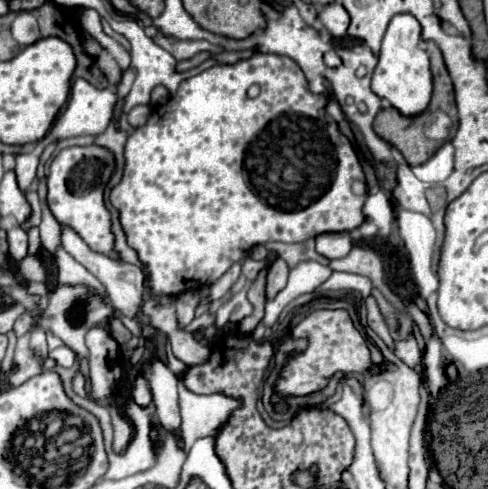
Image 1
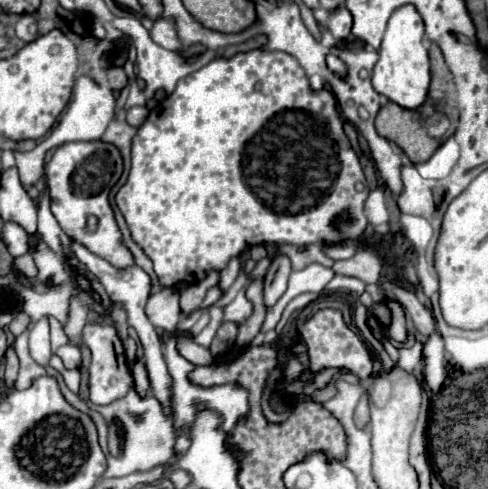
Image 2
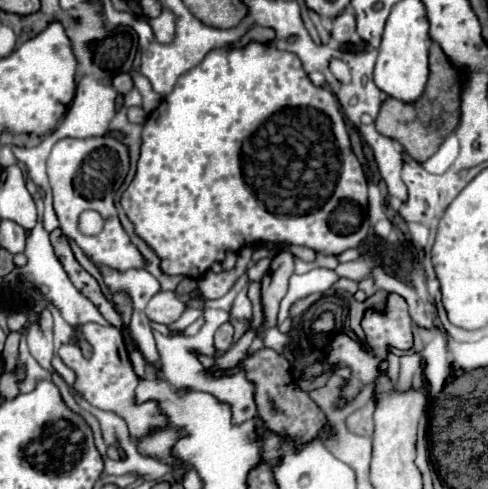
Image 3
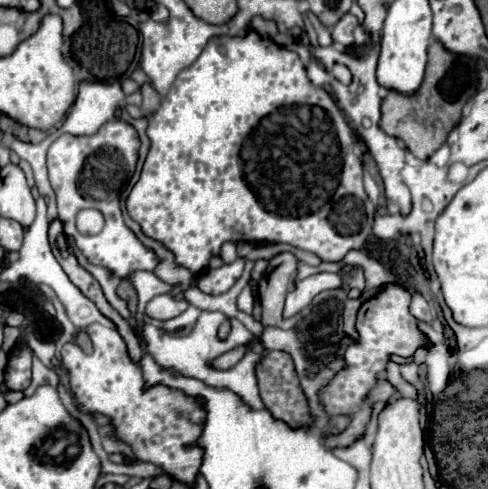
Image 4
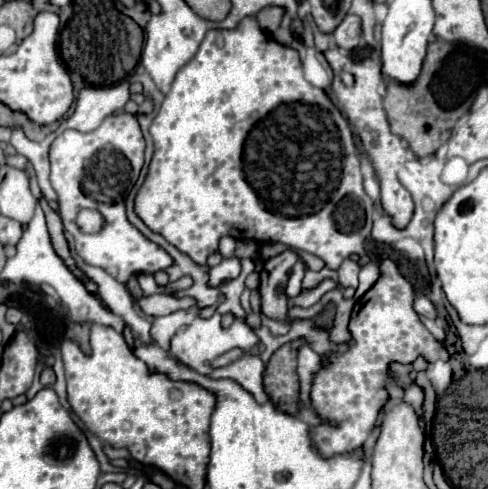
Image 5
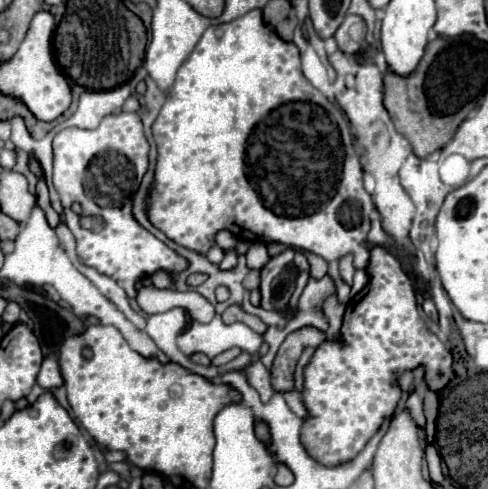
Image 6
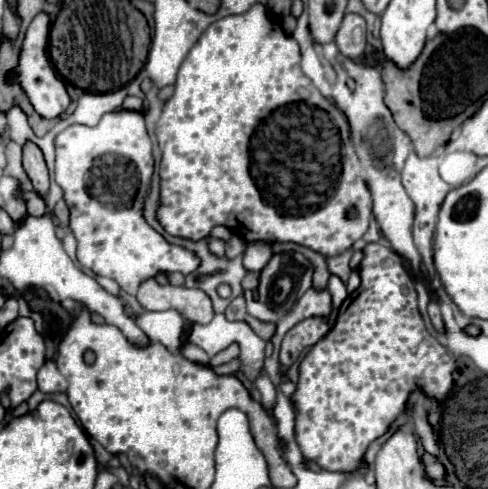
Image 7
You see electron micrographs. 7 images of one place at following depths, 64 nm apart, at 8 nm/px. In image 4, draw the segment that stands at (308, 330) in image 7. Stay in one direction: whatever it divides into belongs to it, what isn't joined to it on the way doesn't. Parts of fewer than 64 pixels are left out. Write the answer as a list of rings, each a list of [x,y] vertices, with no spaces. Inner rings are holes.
[[[272,350],[268,356],[262,358],[262,362],[258,364],[258,384],[260,384],[260,394],[264,400],[264,406],[272,412],[272,416],[288,422],[290,426],[304,426],[304,424],[312,424],[314,418],[308,412],[308,404],[304,400],[304,392],[300,388],[300,380],[298,374],[294,370],[294,362],[292,356],[288,352],[282,350]]]

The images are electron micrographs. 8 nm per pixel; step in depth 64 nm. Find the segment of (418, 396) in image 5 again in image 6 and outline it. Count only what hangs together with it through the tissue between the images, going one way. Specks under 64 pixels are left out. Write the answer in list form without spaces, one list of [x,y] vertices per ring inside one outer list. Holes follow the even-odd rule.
[[[413,391],[410,393],[406,401],[406,407],[409,409],[416,425],[424,428],[426,425],[426,418],[423,412],[422,400],[418,396],[417,392]]]

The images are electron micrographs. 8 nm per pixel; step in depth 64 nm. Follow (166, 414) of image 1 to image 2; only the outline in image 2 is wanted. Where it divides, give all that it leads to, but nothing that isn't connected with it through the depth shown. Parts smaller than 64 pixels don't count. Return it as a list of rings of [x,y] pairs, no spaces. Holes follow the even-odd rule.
[[[72,242],[72,252],[76,254],[76,258],[80,262],[84,262],[88,266],[88,270],[102,282],[102,286],[106,288],[106,294],[110,296],[112,302],[120,302],[126,310],[128,310],[128,324],[136,330],[138,338],[140,338],[140,344],[142,344],[142,360],[146,364],[146,370],[148,370],[148,376],[150,376],[150,386],[152,386],[152,392],[156,392],[156,396],[160,396],[160,400],[164,400],[164,408],[168,408],[170,412],[170,404],[172,404],[172,388],[168,388],[168,370],[166,370],[166,364],[164,364],[164,358],[162,358],[162,350],[160,350],[160,340],[158,340],[158,334],[154,330],[154,326],[150,324],[148,316],[144,314],[144,306],[146,306],[146,300],[150,298],[150,290],[152,290],[152,280],[150,276],[140,268],[140,266],[130,266],[130,268],[114,268],[112,264],[108,264],[106,260],[102,260],[100,256],[88,252],[82,244],[78,242]]]

